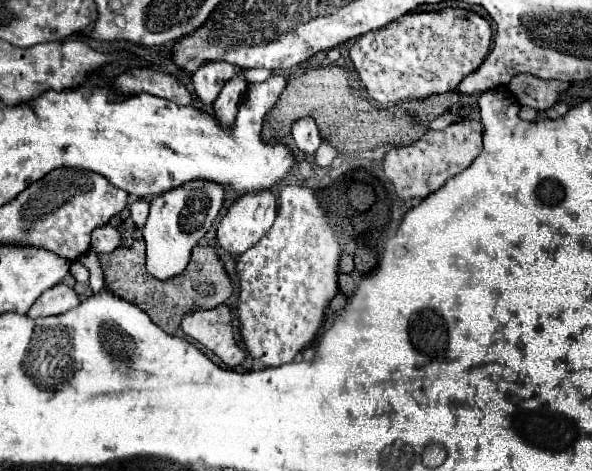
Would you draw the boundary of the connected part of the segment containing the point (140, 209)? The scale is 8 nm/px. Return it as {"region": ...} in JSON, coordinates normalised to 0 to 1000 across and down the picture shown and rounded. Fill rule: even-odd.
{"region":[[[225,431],[221,435],[221,465],[228,469],[228,478],[238,486],[248,469],[248,452],[252,452],[252,431]]]}

